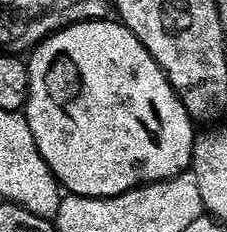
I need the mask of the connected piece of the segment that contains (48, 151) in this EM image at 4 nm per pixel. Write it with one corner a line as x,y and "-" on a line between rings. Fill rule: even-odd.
112,19
96,20
90,24
69,24
54,32
32,49
33,57
28,57
29,65
29,103
27,105
27,119
31,126
31,134
35,134
35,142
39,146
39,154
47,162
53,176
66,193
90,198
104,198
107,196
122,196
125,192
132,192
135,188
144,188
147,184
157,184
160,180
170,180
180,176
182,172
190,171
193,162
193,142
195,139
195,122
187,114
183,102
169,85
169,79
163,69
151,58
151,54
139,42
137,35
120,22

